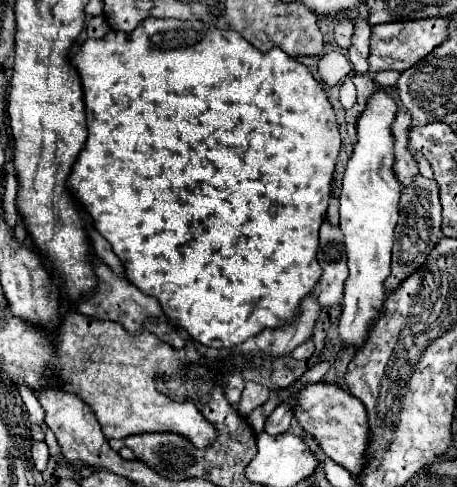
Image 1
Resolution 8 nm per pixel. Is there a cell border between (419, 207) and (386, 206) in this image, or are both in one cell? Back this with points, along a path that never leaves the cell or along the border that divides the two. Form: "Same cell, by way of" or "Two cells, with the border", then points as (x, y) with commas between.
Two cells, with the border (401, 212), (401, 193), (403, 193), (405, 187)

